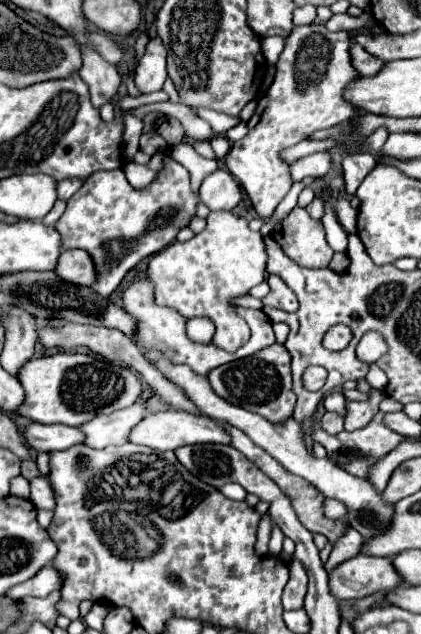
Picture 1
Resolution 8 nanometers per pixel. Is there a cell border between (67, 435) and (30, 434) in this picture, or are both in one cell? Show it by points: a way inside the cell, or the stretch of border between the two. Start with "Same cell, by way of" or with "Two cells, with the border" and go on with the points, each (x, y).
Same cell, by way of (54, 437)

